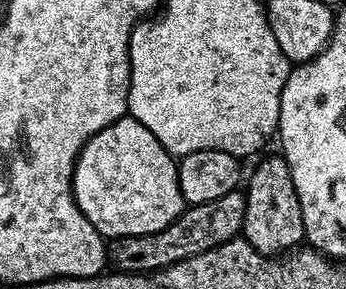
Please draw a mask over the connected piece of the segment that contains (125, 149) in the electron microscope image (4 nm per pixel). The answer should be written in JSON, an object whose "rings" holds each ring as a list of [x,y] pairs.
{"rings":[[[127,114],[112,126],[96,133],[82,148],[74,163],[74,200],[84,218],[96,226],[103,238],[156,234],[164,230],[184,210],[184,201],[178,185],[178,166],[175,157],[160,146],[156,134],[140,121]]]}

